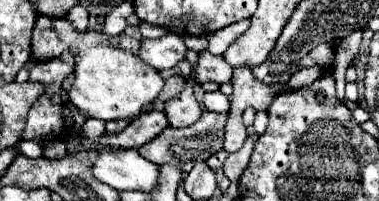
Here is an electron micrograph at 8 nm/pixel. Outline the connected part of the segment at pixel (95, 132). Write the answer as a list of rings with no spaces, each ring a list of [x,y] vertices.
[[[89,119],[83,123],[81,127],[81,137],[87,137],[87,139],[99,139],[105,135],[105,123],[99,121],[99,119]]]

